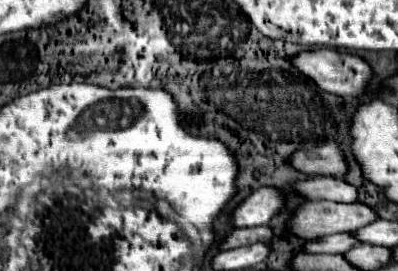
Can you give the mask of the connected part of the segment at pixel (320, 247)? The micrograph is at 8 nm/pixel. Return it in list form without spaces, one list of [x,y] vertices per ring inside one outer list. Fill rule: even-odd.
[[[336,233],[336,235],[328,235],[322,239],[308,241],[304,245],[304,251],[306,253],[346,253],[358,243],[360,241],[352,233]]]

